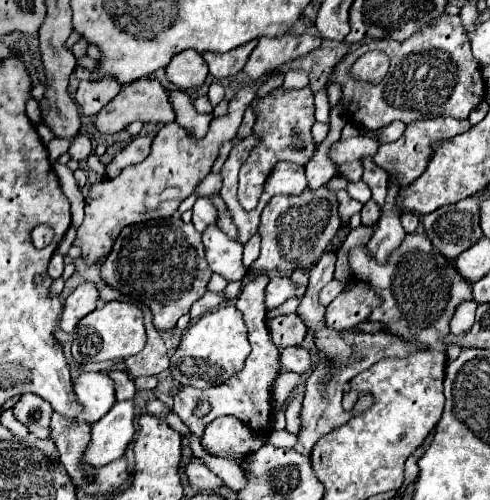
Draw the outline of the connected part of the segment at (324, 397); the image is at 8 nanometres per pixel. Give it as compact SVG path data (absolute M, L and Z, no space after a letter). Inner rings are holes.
M328 248L320 262L312 268L310 272L310 282L308 282L308 290L298 306L298 316L306 322L306 326L316 330L316 344L318 344L318 354L320 360L314 366L312 374L306 380L306 394L304 394L304 408L302 408L302 432L298 434L298 444L296 444L296 452L310 456L312 446L318 442L320 436L324 436L326 432L330 432L334 426L344 424L350 414L344 412L342 408L342 392L344 392L344 384L350 382L356 374L368 370L372 364L376 364L382 358L408 358L414 352L420 350L428 350L428 346L424 346L422 342L414 342L414 340L406 340L402 336L390 334L390 332L380 332L380 334L362 334L362 332L348 332L348 334L338 334L334 330L330 330L324 324L324 306L318 302L318 292L322 290L322 286L326 286L332 280L334 274L334 264L336 264L336 254L332 248Z

